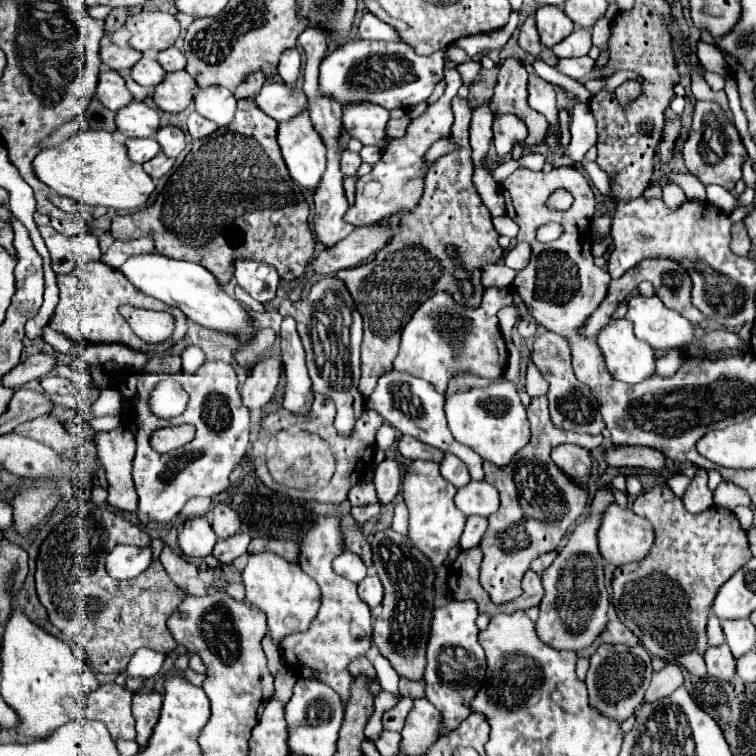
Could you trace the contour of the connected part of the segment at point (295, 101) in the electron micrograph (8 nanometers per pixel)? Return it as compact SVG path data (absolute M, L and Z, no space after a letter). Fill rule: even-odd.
M272 82L262 86L260 94L256 96L256 104L274 120L284 122L308 110L308 96L300 88L288 88L282 82Z

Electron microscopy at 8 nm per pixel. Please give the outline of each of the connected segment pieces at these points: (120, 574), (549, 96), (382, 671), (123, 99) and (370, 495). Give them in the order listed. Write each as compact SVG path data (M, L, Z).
M116 546L106 556L106 572L114 580L130 580L142 574L152 564L152 548Z
M530 74L528 78L528 104L544 114L550 122L550 130L554 130L554 124L556 124L556 118L558 118L558 108L556 108L556 92L554 92L554 86L546 80L542 80L538 74Z
M378 654L372 664L374 664L374 668L376 668L376 676L378 676L380 686L382 686L384 690L388 690L388 692L398 694L398 680L400 680L400 676L398 676L396 670L390 666L390 662L388 662L384 656Z
M108 66L100 68L96 98L102 102L102 106L106 106L112 112L116 112L116 110L120 110L120 108L124 108L126 104L132 102L132 94L128 92L124 78Z
M366 482L356 484L356 486L350 490L348 500L350 500L352 506L362 506L362 504L368 504L368 502L378 502L378 500L376 500L376 490L372 488L372 484L366 484Z

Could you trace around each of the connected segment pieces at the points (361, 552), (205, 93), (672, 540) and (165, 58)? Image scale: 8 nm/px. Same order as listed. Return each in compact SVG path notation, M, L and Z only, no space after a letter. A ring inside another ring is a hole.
M350 516L342 518L342 526L346 530L346 548L352 550L354 554L358 554L362 558L362 562L368 564L368 568L370 568L372 566L372 552L370 552L368 540L362 536L362 532L358 528L354 528L354 522Z
M210 86L210 88L198 90L194 104L196 104L198 114L216 122L218 126L228 126L236 112L234 94L228 88L220 88L220 86Z
M666 482L654 484L648 492L634 500L634 514L646 518L654 526L654 546L648 556L640 562L630 562L618 566L612 578L612 606L624 626L628 626L636 636L642 638L644 648L658 658L686 668L690 674L702 678L706 676L704 652L706 644L706 620L720 586L752 558L748 548L746 532L740 528L738 518L724 506L712 506L700 514L690 514L682 500L676 498Z
M166 48L162 52L158 52L158 58L160 66L166 70L166 72L176 72L176 70L182 70L186 66L186 60L184 60L184 54L178 50L178 48Z

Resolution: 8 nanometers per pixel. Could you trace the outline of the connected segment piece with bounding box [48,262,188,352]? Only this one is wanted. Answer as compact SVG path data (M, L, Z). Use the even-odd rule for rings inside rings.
M88 262L84 266L74 268L68 274L58 274L56 282L58 282L58 288L60 288L60 302L54 310L54 316L48 322L48 326L52 330L64 334L66 338L74 340L76 344L80 344L80 342L118 342L118 344L124 344L124 346L134 348L138 352L152 352L152 350L168 348L172 342L184 338L184 334L186 334L188 326L186 326L184 312L146 296L134 284L130 284L120 270L114 270L112 266L108 266L104 262ZM122 304L170 312L174 316L174 326L176 326L172 338L166 340L166 342L160 342L160 344L146 344L144 340L140 340L132 332L126 318L118 312L118 306L122 306Z

